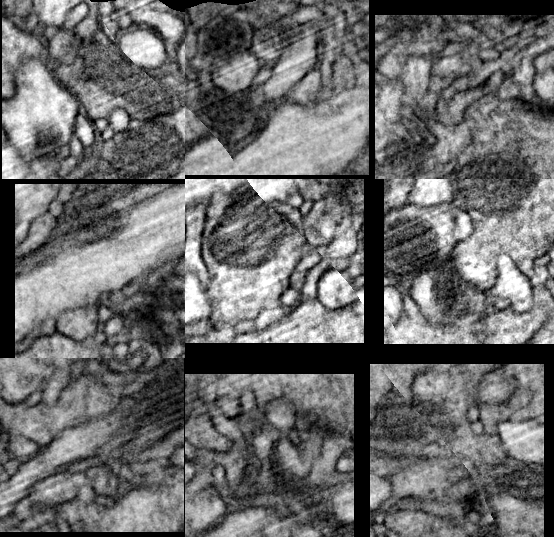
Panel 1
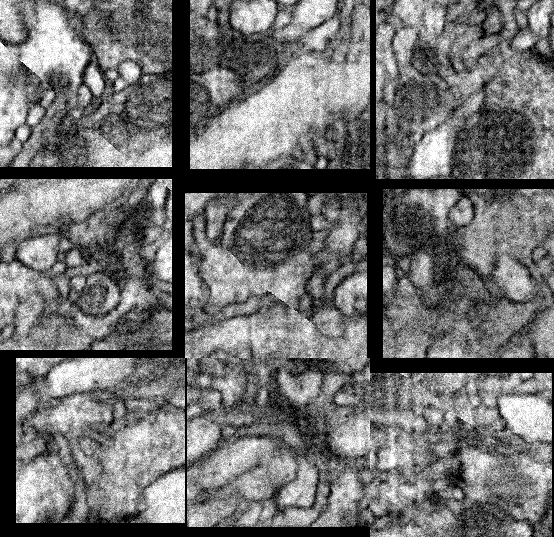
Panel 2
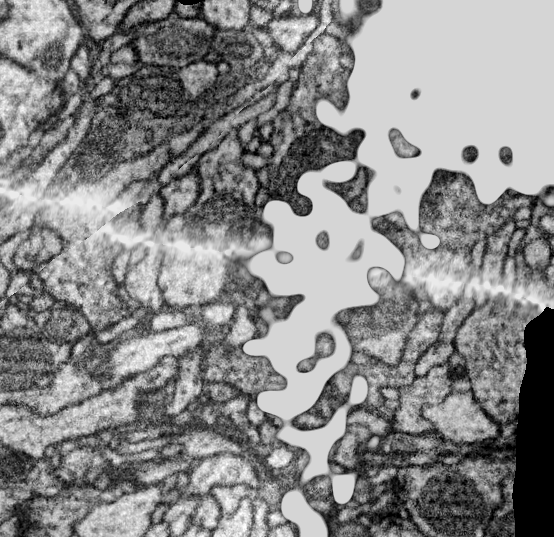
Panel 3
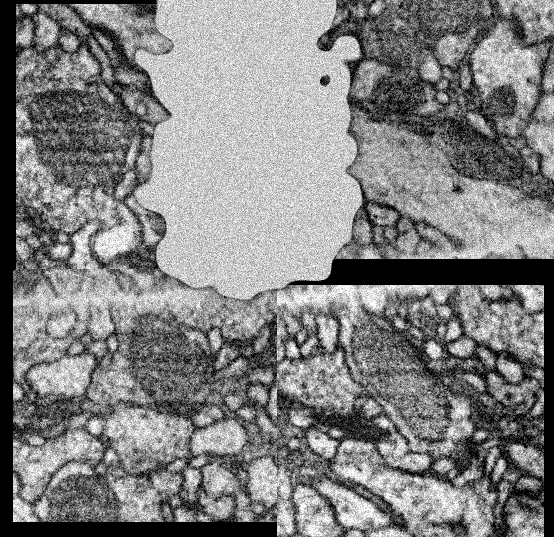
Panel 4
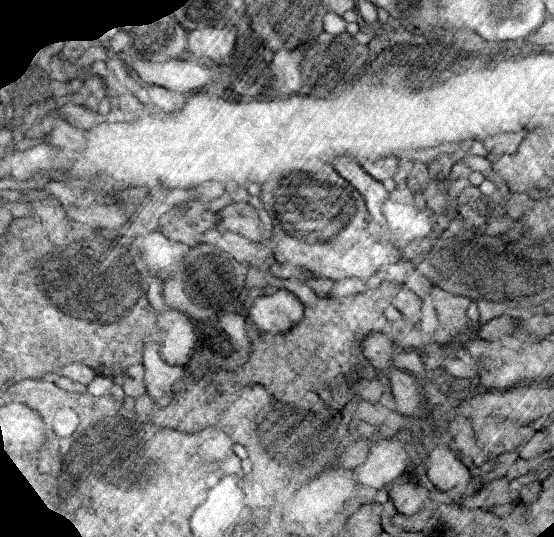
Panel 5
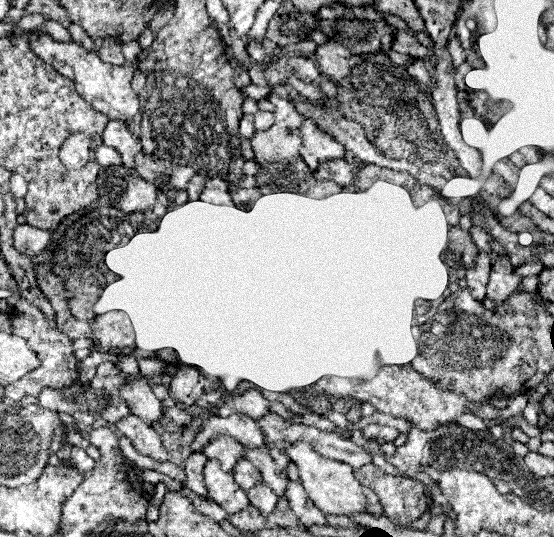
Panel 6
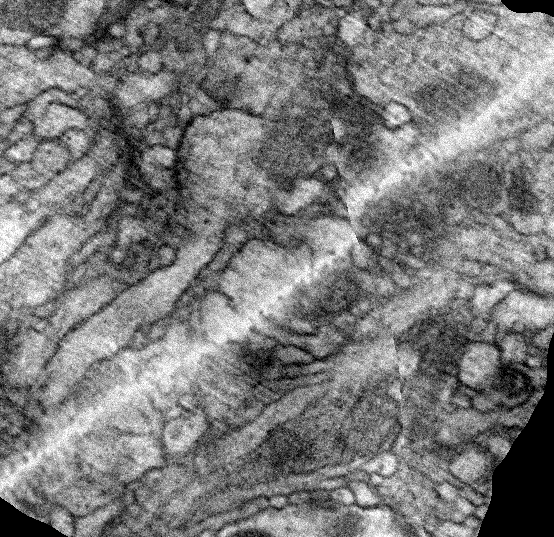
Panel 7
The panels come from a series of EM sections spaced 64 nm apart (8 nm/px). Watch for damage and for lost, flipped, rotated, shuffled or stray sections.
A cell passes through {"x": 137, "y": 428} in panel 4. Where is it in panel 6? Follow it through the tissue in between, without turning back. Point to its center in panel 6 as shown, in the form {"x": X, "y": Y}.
{"x": 146, "y": 441}

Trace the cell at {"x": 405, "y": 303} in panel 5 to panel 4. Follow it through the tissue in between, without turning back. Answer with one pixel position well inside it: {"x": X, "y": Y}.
{"x": 312, "y": 347}

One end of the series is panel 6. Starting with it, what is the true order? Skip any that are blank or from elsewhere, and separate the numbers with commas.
6, 3, 7, 2, 1, 5, 4

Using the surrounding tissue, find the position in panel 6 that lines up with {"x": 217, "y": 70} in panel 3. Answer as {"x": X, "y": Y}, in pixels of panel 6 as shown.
{"x": 318, "y": 52}

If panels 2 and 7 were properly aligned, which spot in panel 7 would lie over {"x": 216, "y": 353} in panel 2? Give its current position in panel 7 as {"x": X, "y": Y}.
{"x": 171, "y": 261}

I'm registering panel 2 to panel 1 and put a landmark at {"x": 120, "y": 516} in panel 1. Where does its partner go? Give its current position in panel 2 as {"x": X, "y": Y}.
{"x": 111, "y": 452}

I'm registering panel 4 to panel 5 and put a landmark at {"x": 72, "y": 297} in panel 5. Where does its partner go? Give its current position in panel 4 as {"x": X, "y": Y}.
{"x": 55, "y": 142}

